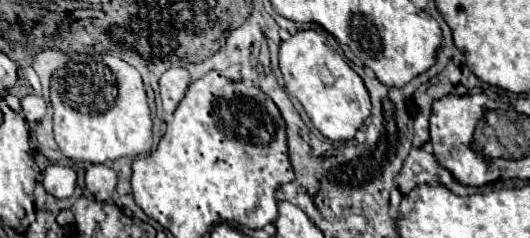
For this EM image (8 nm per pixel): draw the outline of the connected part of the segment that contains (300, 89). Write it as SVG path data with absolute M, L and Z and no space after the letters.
M298 31L280 45L280 71L286 89L302 103L314 127L332 141L346 141L356 135L370 115L370 95L360 75L344 61L344 57L324 43L316 31Z

